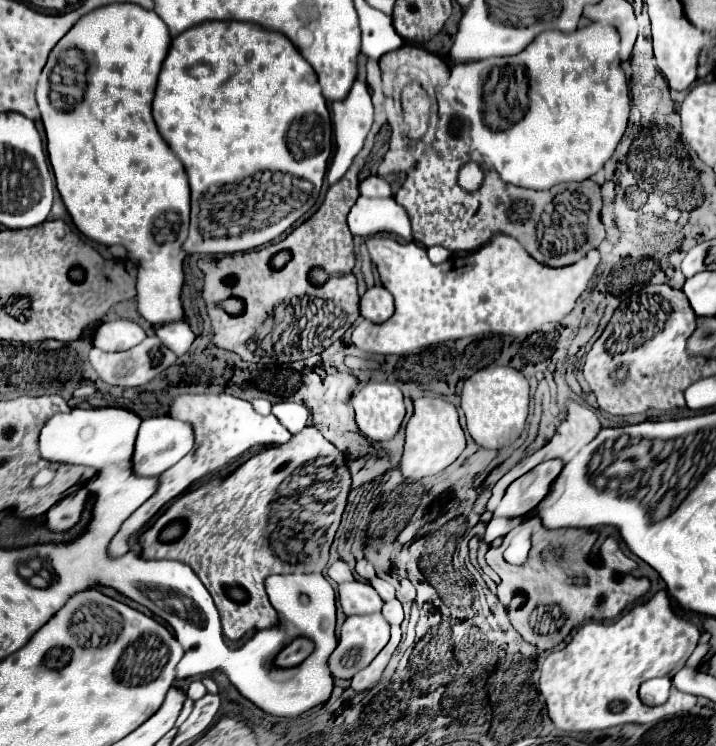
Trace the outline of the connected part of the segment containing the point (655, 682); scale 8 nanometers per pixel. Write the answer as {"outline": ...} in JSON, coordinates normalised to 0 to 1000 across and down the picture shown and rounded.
{"outline":[[[937,909],[901,912],[901,917],[895,917],[892,922],[892,936],[904,946],[920,946],[920,944],[929,944],[934,925],[937,925]]]}

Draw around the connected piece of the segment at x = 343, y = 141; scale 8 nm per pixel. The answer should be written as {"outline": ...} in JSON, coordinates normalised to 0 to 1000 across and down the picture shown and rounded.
{"outline":[[[490,121],[476,137],[465,137],[468,169],[468,209],[462,214],[457,244],[468,247],[490,223],[499,204],[507,198],[510,182],[521,166],[521,142],[515,121]]]}

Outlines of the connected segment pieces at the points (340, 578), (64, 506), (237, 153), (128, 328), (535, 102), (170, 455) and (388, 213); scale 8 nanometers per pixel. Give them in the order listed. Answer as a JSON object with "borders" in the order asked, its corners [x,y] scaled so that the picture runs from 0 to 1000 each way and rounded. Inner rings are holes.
{"borders":[[[[471,751],[468,756],[462,756],[462,759],[459,759],[459,764],[457,764],[457,769],[459,769],[459,775],[462,775],[462,777],[468,777],[471,783],[493,777],[493,767],[487,764],[487,759],[485,759],[479,751]]],[[[113,654],[110,660],[88,668],[85,673],[80,673],[77,678],[71,678],[71,684],[63,689],[66,694],[66,705],[74,713],[91,713],[99,705],[105,705],[113,694],[113,684],[122,668],[122,654]]],[[[331,27],[284,29],[258,40],[242,54],[239,67],[228,83],[219,123],[214,131],[214,158],[228,188],[247,206],[264,236],[270,290],[264,303],[264,319],[256,327],[256,335],[261,340],[306,340],[306,338],[325,340],[376,327],[398,308],[404,308],[443,271],[457,217],[462,209],[462,182],[465,182],[462,158],[434,86],[423,80],[418,67],[406,59],[406,54],[398,46],[370,40],[353,29],[331,29]],[[365,228],[395,231],[418,241],[429,241],[437,249],[432,260],[434,265],[418,271],[418,276],[406,282],[398,292],[365,308],[342,308],[334,316],[317,316],[317,319],[284,319],[275,306],[275,268],[289,257],[289,252],[297,247],[311,249],[311,247],[337,244],[339,239],[353,236],[356,231]]],[[[158,429],[144,432],[130,453],[130,464],[147,469],[147,472],[169,472],[191,464],[197,456],[203,456],[203,442],[183,432],[183,429]]],[[[828,29],[811,40],[803,40],[797,46],[781,43],[781,40],[761,40],[756,43],[730,70],[722,75],[708,75],[708,78],[683,78],[672,83],[655,83],[655,86],[635,86],[630,97],[635,99],[635,126],[638,134],[649,142],[649,150],[658,161],[658,188],[663,201],[677,212],[680,220],[686,220],[689,228],[697,231],[700,241],[716,249],[728,252],[744,252],[744,255],[764,255],[772,252],[775,247],[784,244],[814,244],[817,239],[825,239],[834,233],[842,220],[853,212],[859,204],[867,182],[873,180],[876,161],[878,161],[878,118],[876,118],[876,105],[873,97],[865,88],[865,46],[856,35]]],[[[214,558],[203,560],[194,574],[186,630],[191,638],[225,638],[233,627],[247,622],[270,601],[270,574],[261,566],[244,563],[239,558]]],[[[501,263],[487,290],[487,308],[493,316],[524,316],[532,311],[554,314],[568,324],[577,322],[574,300],[566,279],[552,273],[552,265],[510,265]]]]}

